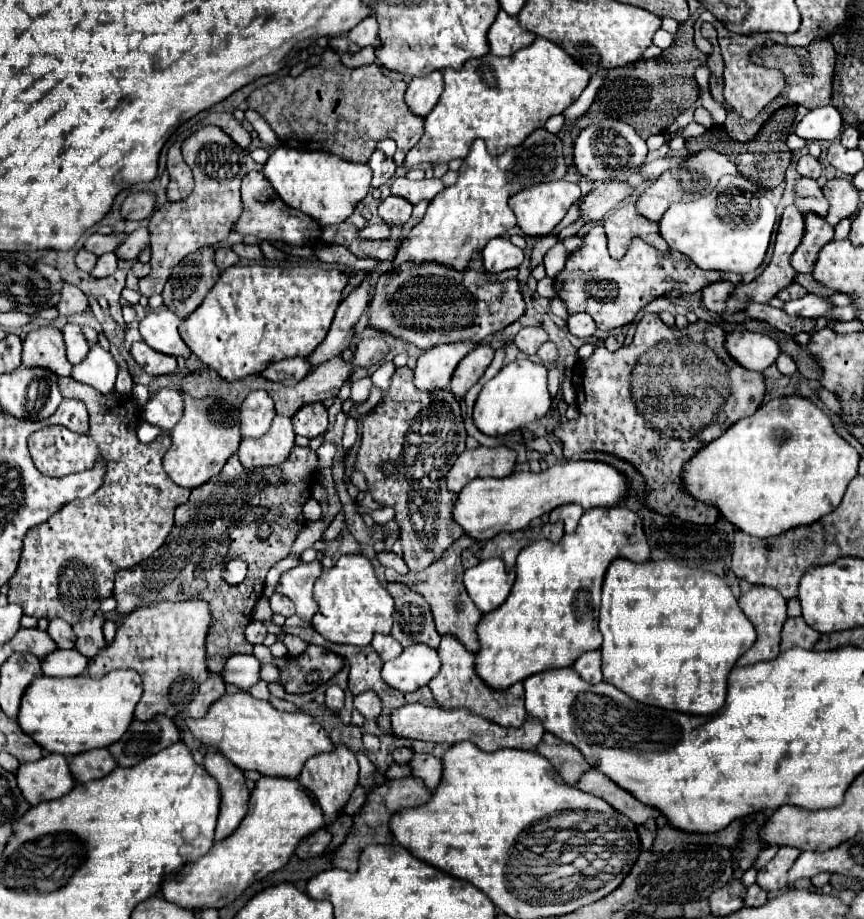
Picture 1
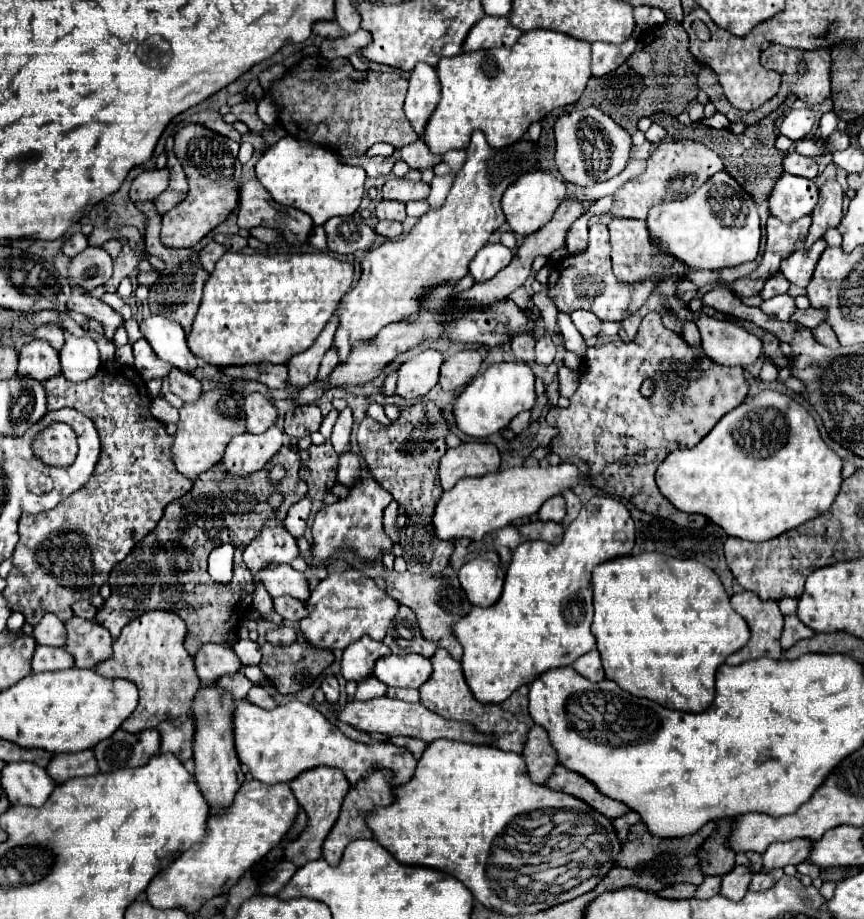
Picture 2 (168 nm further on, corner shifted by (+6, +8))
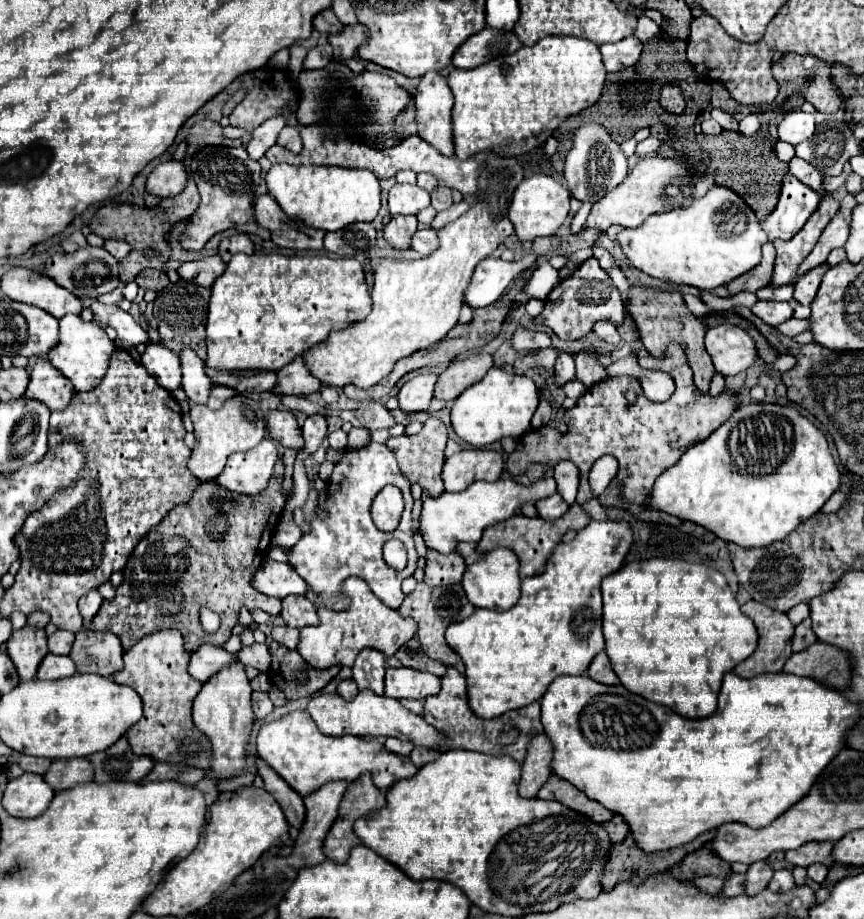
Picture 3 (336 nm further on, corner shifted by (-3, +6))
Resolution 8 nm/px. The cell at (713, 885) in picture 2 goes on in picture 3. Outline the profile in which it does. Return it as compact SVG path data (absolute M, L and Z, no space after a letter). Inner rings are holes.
M732 875L730 879L726 879L724 889L722 889L722 895L724 897L740 895L744 891L744 879L746 879L746 875Z

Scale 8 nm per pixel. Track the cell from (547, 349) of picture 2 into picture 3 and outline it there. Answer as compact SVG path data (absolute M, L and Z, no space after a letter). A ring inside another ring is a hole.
M560 351L558 353L558 359L556 359L556 367L554 367L554 377L556 381L562 385L570 379L574 379L574 357Z

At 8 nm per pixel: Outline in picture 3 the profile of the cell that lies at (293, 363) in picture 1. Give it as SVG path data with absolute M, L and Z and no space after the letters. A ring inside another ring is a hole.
M208 369L206 371L212 383L216 385L226 385L236 391L270 391L276 387L276 373L274 371L258 371L258 369L248 369L248 371L218 371L218 369Z

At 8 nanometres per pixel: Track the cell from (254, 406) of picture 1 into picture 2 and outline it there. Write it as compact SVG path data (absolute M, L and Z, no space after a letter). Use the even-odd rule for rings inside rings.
M251 393L245 397L245 413L247 413L247 431L249 433L265 433L269 425L277 421L275 405L261 393Z

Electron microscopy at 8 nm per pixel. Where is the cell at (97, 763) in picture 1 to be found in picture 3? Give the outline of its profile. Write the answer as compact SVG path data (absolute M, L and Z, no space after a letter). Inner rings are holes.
M84 757L82 759L56 759L44 777L54 791L64 791L78 783L92 781L94 767Z

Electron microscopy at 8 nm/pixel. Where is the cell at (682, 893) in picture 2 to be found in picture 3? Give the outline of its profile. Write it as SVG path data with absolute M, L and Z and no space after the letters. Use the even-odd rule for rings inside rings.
M694 877L692 879L692 885L708 895L718 895L722 891L722 883L724 883L722 877Z

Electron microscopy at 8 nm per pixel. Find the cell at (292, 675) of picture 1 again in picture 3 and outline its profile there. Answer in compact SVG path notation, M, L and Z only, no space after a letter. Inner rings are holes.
M276 641L270 643L270 655L270 679L286 695L286 699L314 695L340 671L338 665L328 669L314 669L296 651L290 651Z

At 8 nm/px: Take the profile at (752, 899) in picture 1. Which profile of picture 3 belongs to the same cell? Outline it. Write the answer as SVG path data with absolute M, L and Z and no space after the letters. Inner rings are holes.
M788 869L774 871L774 877L768 883L768 889L774 891L774 893L782 893L782 891L788 891L792 887L794 887L794 879L792 879L792 873Z

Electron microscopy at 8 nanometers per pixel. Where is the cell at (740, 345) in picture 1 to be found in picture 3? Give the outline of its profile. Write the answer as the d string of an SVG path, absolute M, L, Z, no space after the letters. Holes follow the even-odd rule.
M718 325L706 331L706 351L724 377L750 369L758 357L752 337L736 325Z

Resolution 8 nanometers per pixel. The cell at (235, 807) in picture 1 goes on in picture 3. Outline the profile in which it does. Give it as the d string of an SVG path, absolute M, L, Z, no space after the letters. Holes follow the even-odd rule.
M242 663L230 665L230 669L222 669L204 683L202 691L194 699L194 725L208 737L212 745L210 767L220 779L232 779L244 771L248 761L248 745L252 737L254 711L252 711L252 687L244 673Z

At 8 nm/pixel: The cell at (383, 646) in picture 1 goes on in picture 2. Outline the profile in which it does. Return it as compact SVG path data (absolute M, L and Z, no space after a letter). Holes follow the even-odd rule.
M361 637L359 641L351 643L343 651L343 661L341 661L341 675L345 681L363 681L373 675L373 665L379 657L391 655L389 647L381 641L373 641L371 637Z

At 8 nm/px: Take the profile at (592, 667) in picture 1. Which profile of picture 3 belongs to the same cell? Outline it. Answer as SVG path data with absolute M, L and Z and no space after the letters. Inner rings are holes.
M604 651L598 653L592 659L586 675L592 677L594 681L598 681L598 683L604 683L604 685L618 685L620 683L616 673L614 673L614 669L612 669L612 665L610 665L610 661L608 661L608 655Z

